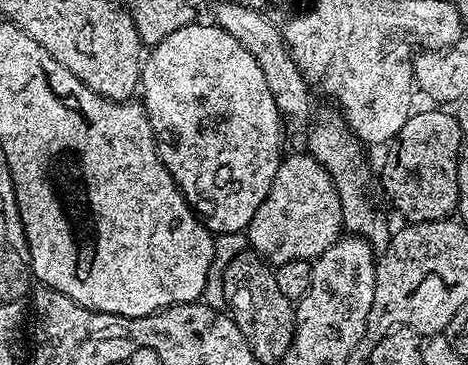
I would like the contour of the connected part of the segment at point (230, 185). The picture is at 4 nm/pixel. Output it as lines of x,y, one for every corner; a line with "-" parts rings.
194,22
167,35
167,38
163,38
162,41
148,49
141,66
139,96
145,105
145,112
149,115
149,121
157,139
157,153
161,155
163,166
167,166
171,178
177,183
177,189
184,194
189,207
197,213
206,228
214,234
220,234
220,232
244,233
248,229
251,218
255,218
255,210
259,210
259,206
263,206
263,198
267,198
267,194
271,190
271,182
275,182
275,174
279,174
279,166
283,153
286,151
286,149
284,150
285,132
281,129
283,117
271,94
271,86
267,86
267,78
263,78
263,70
259,70
259,62
255,62
253,55
231,34
227,34
227,30
217,27
216,23

